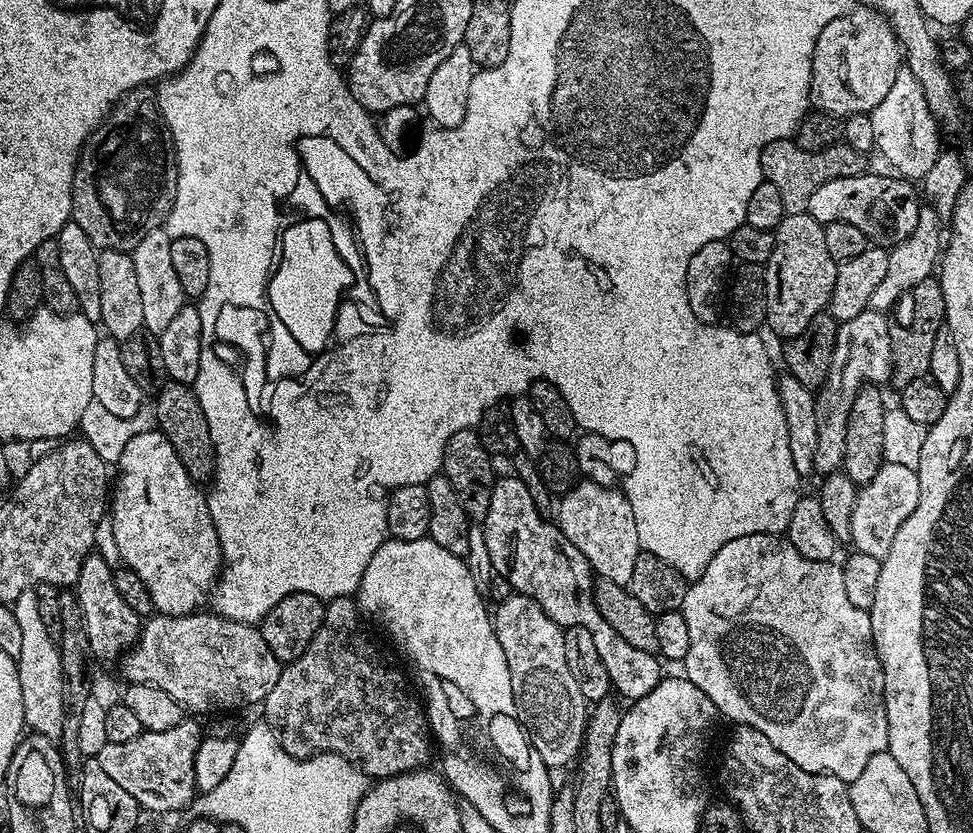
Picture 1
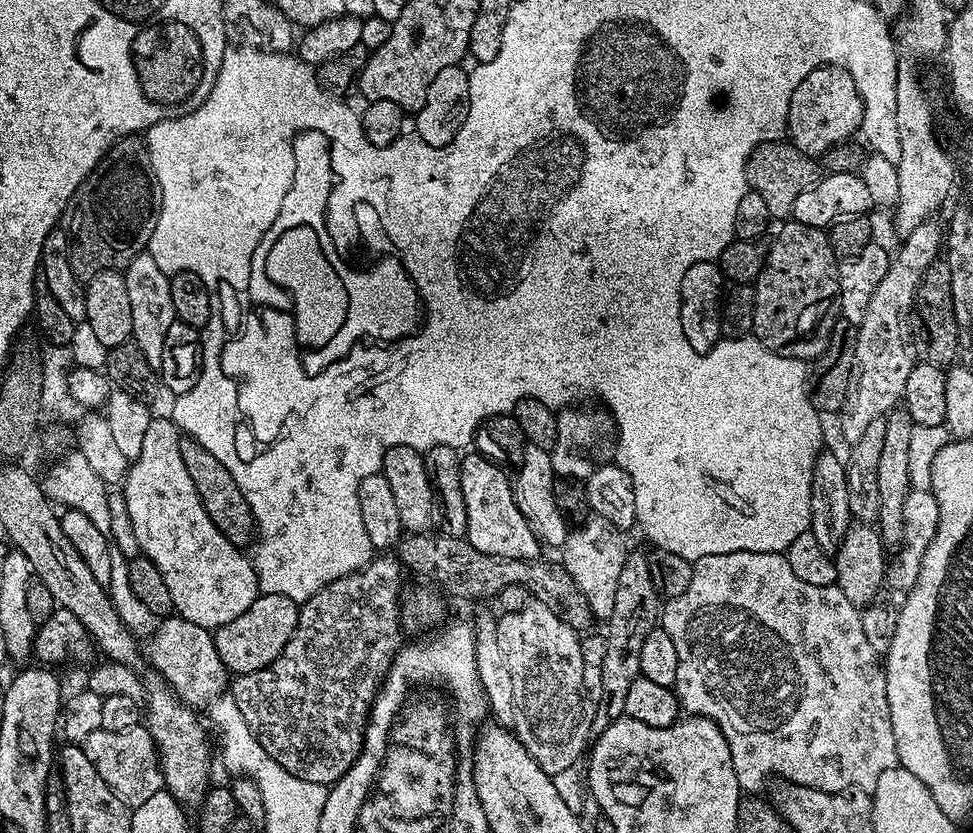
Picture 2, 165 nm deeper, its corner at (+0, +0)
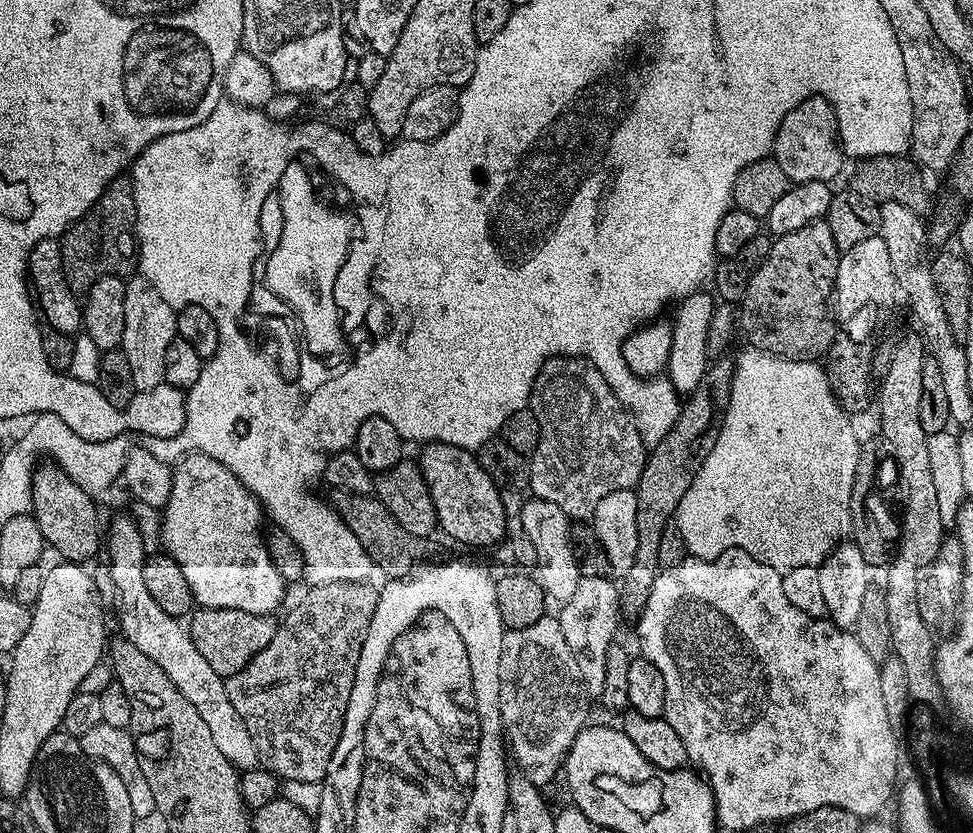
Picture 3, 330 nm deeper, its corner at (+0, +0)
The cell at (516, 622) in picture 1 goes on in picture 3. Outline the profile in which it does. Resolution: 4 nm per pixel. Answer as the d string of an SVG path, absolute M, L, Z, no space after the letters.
M546 614L534 626L522 626L522 630L507 629L502 642L500 659L500 726L510 745L510 752L516 755L515 767L541 790L565 767L568 751L574 746L574 738L589 723L588 703L590 697L578 661L566 646L566 637L555 615Z

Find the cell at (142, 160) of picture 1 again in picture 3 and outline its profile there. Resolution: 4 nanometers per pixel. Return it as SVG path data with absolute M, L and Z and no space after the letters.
M114 182L109 186L98 202L94 202L94 206L90 206L90 210L86 210L86 214L75 220L59 237L64 277L73 294L87 293L90 285L98 282L98 278L127 277L137 267L136 207L132 185L120 183Z

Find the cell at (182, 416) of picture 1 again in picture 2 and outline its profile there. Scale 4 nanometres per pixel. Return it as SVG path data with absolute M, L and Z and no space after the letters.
M181 439L180 449L182 462L186 462L186 471L194 481L194 490L198 490L198 498L202 498L202 506L206 506L206 514L210 514L210 522L214 522L214 526L218 526L218 530L226 534L226 538L234 547L247 549L247 544L249 547L257 535L256 519L250 510L250 502L246 502L230 470L226 470L226 466L222 466L222 462L218 462L218 458L214 458L214 454L210 454L197 440Z

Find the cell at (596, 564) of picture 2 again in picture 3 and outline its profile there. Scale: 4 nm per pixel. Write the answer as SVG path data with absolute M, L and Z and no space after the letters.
M581 575L574 598L570 598L558 612L566 646L570 646L570 654L574 654L578 661L578 670L582 670L584 685L592 698L602 694L602 686L606 682L606 650L610 650L617 639L616 627L622 621L620 589L610 581L608 576Z

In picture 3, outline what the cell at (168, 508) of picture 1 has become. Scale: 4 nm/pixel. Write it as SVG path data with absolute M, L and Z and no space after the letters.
M192 452L181 462L172 468L172 485L170 486L170 498L164 503L162 515L160 517L160 543L163 551L170 558L174 558L174 562L178 562L178 567L182 569L182 574L186 578L187 584L192 591L193 601L201 608L221 608L222 610L246 610L246 614L262 614L263 616L273 615L277 610L276 607L284 600L284 591L286 585L282 577L278 574L278 570L274 570L274 562L268 553L268 545L266 543L265 533L260 532L260 516L262 520L262 509L260 501L252 495L252 491L244 485L234 474L230 474L230 470L226 470L226 466L222 466L222 462L218 462L214 458L210 458L201 452Z

